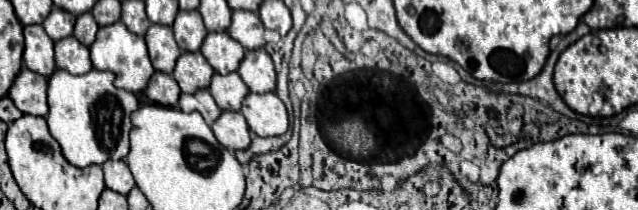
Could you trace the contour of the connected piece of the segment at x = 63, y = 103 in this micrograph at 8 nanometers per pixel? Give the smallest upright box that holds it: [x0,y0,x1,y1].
[47,69,139,169]

